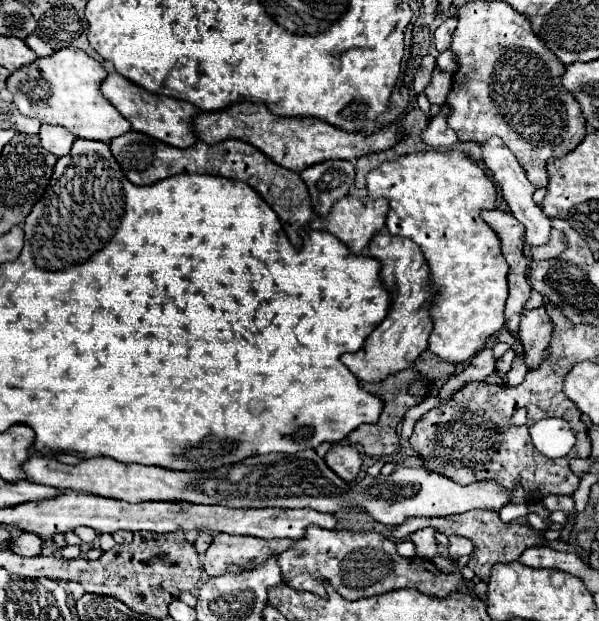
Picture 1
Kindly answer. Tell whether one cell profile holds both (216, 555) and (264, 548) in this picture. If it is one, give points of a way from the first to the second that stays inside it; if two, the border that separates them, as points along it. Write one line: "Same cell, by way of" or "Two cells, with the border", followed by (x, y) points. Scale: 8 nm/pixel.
Same cell, by way of (241, 551)

